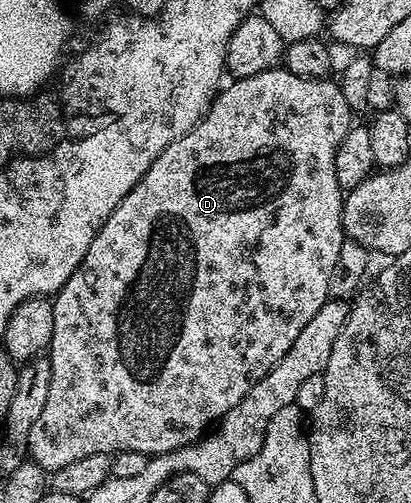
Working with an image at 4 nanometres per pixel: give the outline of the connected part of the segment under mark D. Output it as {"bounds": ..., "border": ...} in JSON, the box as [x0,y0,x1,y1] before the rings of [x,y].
{"bounds":[26,69,352,473],"border":[[[285,69],[256,73],[252,77],[234,79],[230,81],[230,84],[228,83],[214,96],[214,102],[206,110],[205,117],[187,135],[172,141],[172,145],[168,145],[168,149],[164,149],[164,153],[160,153],[160,157],[156,157],[156,161],[152,161],[148,173],[144,173],[144,177],[140,177],[140,181],[130,190],[128,197],[124,197],[124,201],[120,201],[120,205],[116,205],[112,217],[108,217],[108,221],[104,221],[100,233],[96,233],[92,245],[88,245],[88,253],[84,253],[84,261],[80,261],[76,273],[72,273],[72,277],[68,277],[66,284],[53,296],[52,341],[48,348],[48,358],[52,365],[52,382],[48,385],[48,402],[44,404],[44,410],[40,413],[36,425],[32,425],[32,433],[28,433],[28,441],[26,442],[29,458],[33,462],[39,463],[47,473],[53,473],[66,465],[72,465],[72,461],[80,461],[80,457],[92,457],[92,453],[110,455],[119,451],[135,451],[149,457],[168,453],[172,449],[180,449],[184,445],[201,439],[207,431],[217,424],[219,419],[228,413],[228,409],[232,409],[232,405],[240,405],[240,401],[244,401],[248,389],[252,389],[252,385],[256,381],[263,379],[282,360],[284,353],[288,353],[288,349],[292,349],[296,336],[304,330],[304,325],[308,325],[308,321],[312,321],[312,317],[316,317],[320,305],[324,305],[326,300],[331,298],[332,268],[336,265],[336,257],[340,257],[340,245],[344,241],[342,229],[344,193],[336,181],[336,149],[340,149],[340,141],[344,141],[344,133],[348,133],[348,129],[352,125],[352,119],[350,119],[352,112],[348,101],[344,101],[344,93],[340,93],[337,82],[333,78],[309,79]]]}

